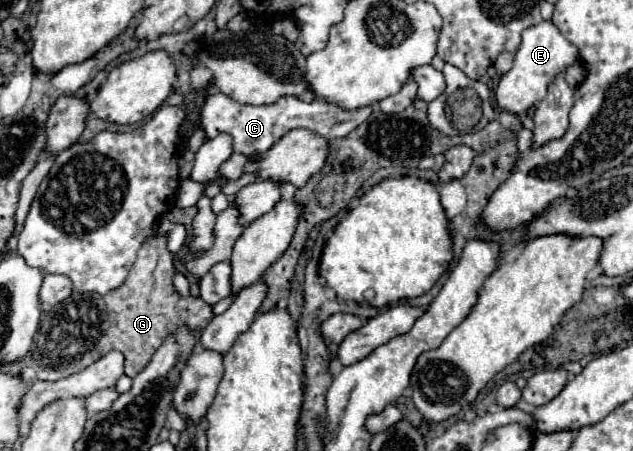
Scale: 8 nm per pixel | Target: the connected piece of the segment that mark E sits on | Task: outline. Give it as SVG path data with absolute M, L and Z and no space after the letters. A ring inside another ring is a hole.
M540 22L522 34L522 42L514 54L514 66L510 72L506 72L496 88L496 104L500 110L512 112L512 114L524 114L528 112L540 98L544 98L548 82L556 78L560 70L566 70L572 62L578 60L578 50L572 46L552 22Z

